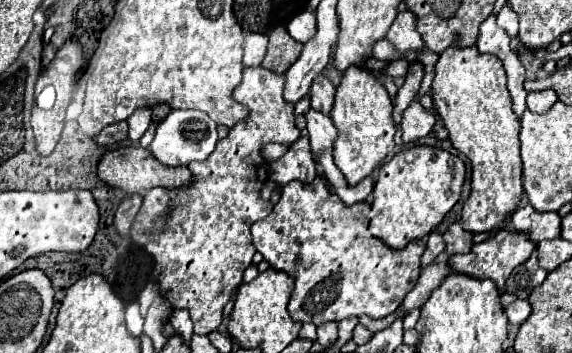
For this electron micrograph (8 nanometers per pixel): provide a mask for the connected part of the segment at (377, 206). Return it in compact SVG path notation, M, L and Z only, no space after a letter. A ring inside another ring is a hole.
M412 146L396 154L380 168L374 186L370 232L378 236L388 248L404 248L412 240L428 236L460 200L466 168L458 156L440 148Z

